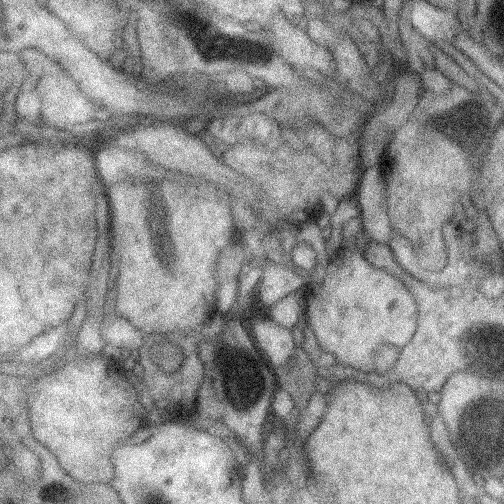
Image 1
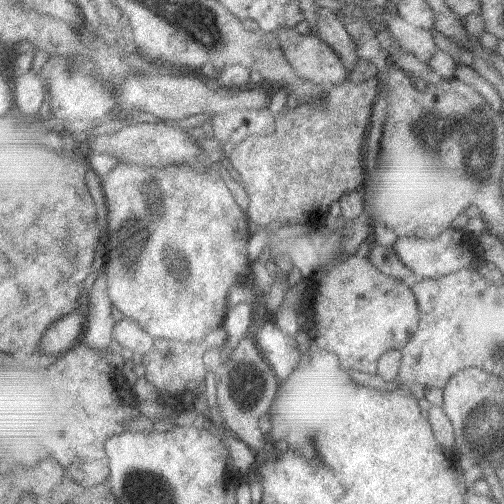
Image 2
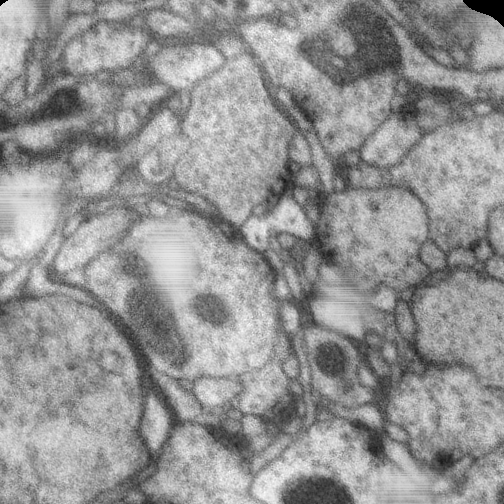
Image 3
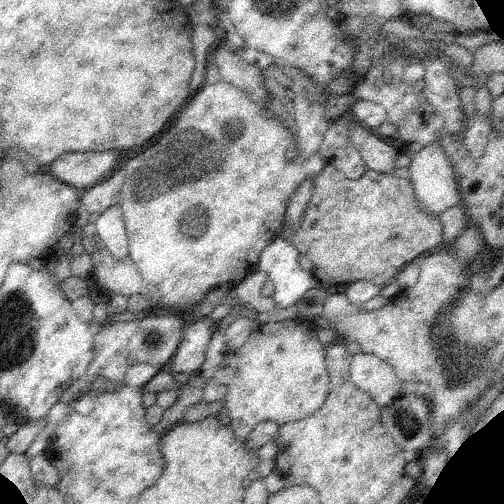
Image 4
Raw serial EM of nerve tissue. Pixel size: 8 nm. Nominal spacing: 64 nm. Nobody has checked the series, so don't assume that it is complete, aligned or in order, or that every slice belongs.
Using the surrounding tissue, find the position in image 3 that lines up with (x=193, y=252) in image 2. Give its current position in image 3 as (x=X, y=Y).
(x=206, y=288)

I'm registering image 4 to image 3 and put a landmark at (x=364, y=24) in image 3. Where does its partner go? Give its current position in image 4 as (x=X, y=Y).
(x=488, y=347)

